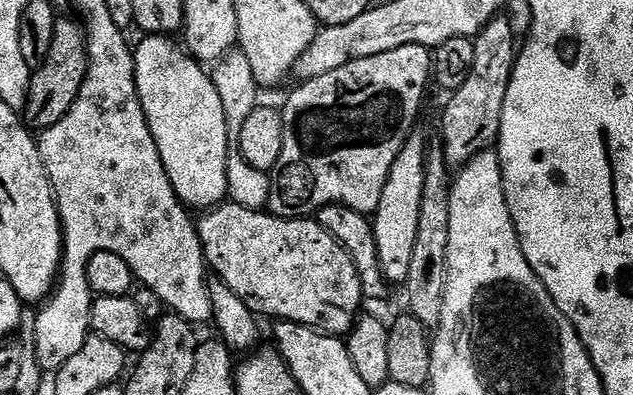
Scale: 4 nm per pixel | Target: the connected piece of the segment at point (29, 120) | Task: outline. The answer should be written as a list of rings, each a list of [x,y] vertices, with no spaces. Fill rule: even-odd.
[[[56,19],[49,54],[45,62],[31,73],[21,116],[32,129],[42,130],[61,122],[61,118],[69,114],[69,106],[77,102],[77,94],[81,94],[87,73],[87,33],[84,25],[78,19],[75,20]]]

